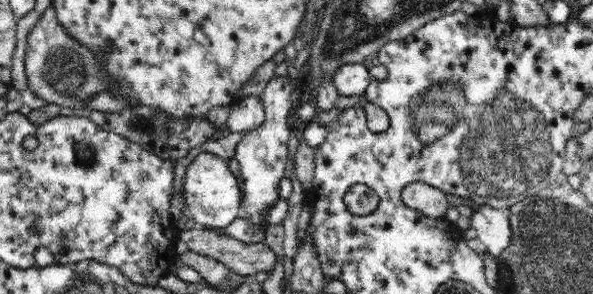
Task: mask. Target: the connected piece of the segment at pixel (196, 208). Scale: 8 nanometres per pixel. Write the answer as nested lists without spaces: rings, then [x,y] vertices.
[[[202,152],[186,167],[182,180],[189,218],[205,229],[223,230],[242,214],[242,190],[226,159]]]

